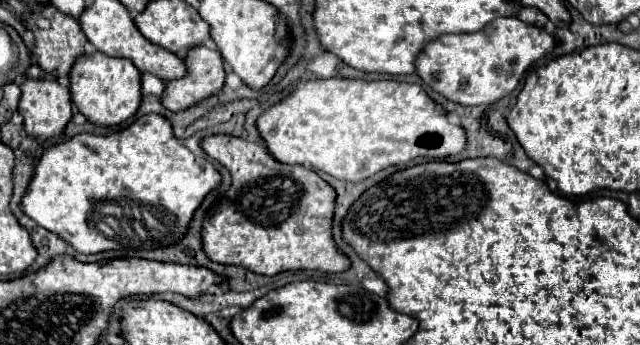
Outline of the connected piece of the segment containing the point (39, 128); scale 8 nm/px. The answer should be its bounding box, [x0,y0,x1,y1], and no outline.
[18,78,72,136]

